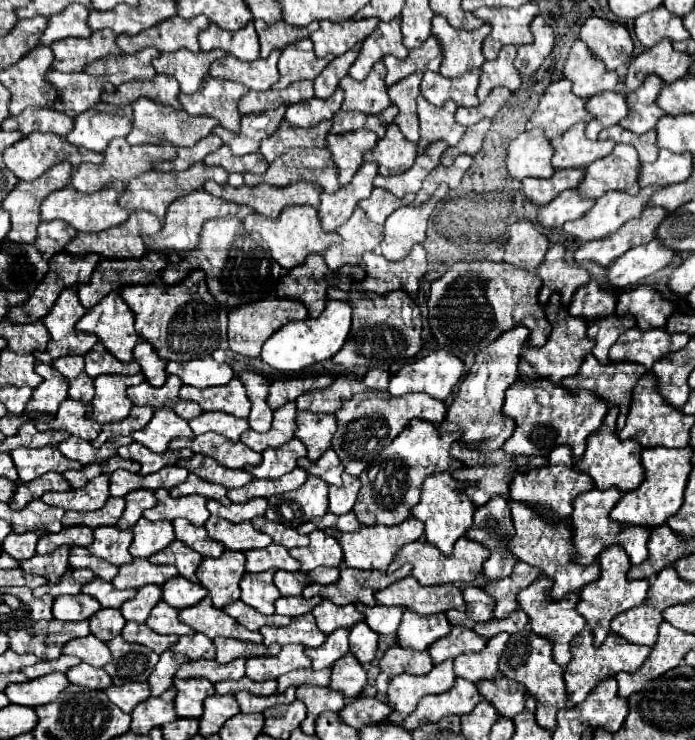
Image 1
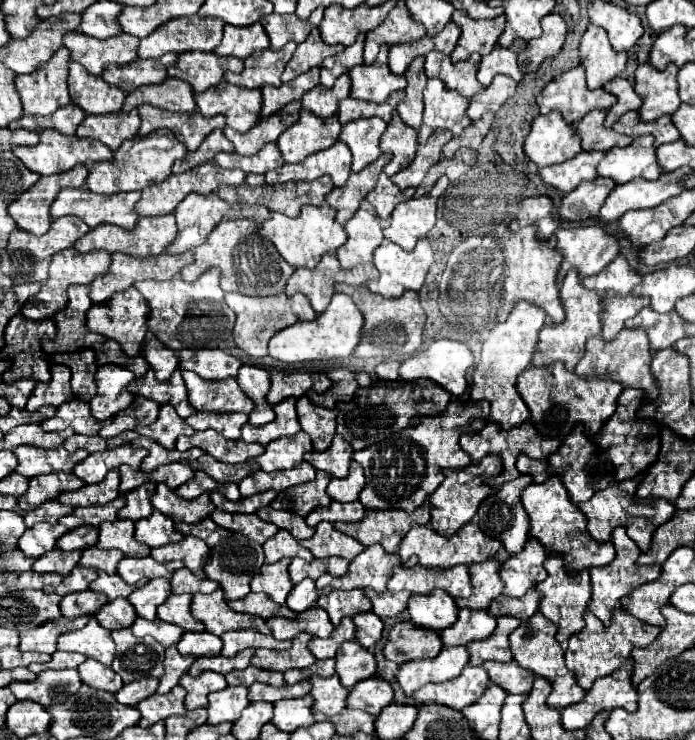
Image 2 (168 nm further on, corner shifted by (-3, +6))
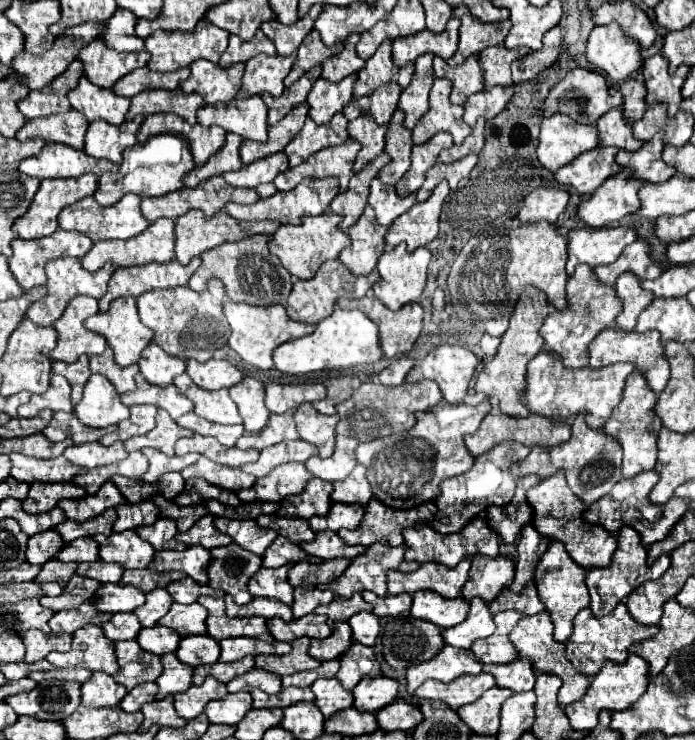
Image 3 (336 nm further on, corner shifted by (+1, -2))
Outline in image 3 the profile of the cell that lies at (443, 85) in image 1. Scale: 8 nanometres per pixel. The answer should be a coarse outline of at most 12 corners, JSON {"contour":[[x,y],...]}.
{"contour":[[479,54],[451,68],[435,58],[437,78],[453,82],[453,104],[483,90]]}

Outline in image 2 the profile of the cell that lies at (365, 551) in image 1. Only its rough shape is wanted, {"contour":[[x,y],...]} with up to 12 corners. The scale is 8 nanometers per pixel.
{"contour":[[431,506],[415,512],[367,510],[355,538],[393,554],[403,536],[429,524]]}

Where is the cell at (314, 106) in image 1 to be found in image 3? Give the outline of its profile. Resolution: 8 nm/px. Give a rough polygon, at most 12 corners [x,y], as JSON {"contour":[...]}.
{"contour":[[357,74],[319,78],[307,94],[309,116],[327,124],[353,98]]}

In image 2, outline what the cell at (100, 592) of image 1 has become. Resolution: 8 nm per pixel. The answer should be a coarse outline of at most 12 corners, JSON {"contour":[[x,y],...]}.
{"contour":[[99,574],[89,584],[95,592],[107,594],[109,600],[117,596],[127,598],[133,590],[147,584],[123,582],[117,574]]}

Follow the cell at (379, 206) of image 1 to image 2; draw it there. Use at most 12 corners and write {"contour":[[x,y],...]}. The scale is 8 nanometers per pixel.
{"contour":[[379,176],[377,186],[365,196],[379,218],[389,218],[405,200],[403,192]]}

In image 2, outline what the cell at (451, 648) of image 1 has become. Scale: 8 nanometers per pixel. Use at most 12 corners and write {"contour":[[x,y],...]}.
{"contour":[[459,610],[453,626],[441,630],[441,642],[465,646],[485,640],[495,618],[485,610]]}

